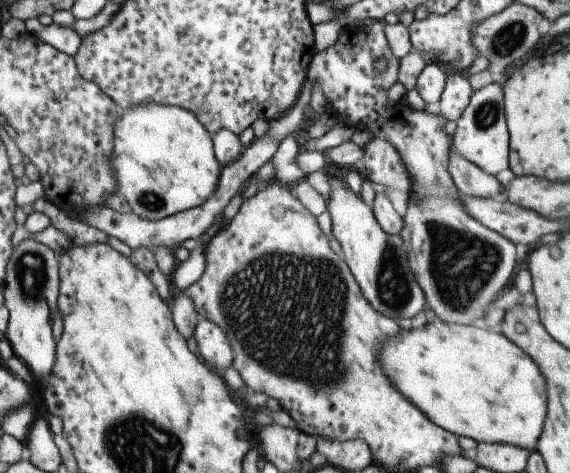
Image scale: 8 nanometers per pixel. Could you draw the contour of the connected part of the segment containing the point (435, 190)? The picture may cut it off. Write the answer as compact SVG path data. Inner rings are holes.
M381 19L373 20L369 26L345 25L333 45L323 51L316 51L311 56L306 69L306 81L311 87L317 83L319 91L323 93L325 113L333 115L347 127L369 131L372 137L385 140L396 149L410 179L405 215L402 217L402 226L398 233L406 251L409 269L420 287L419 292L424 293L424 300L437 318L449 323L469 325L473 319L482 319L484 311L491 308L489 305L493 305L493 297L505 285L510 285L515 273L514 245L481 225L465 211L459 191L447 171L452 136L443 130L446 119L441 114L434 115L425 109L413 110L406 101L391 103L385 96L387 89L397 81L400 60L391 53L387 45L384 24ZM375 57L384 57L387 60L385 72L380 75L373 71L372 63Z

